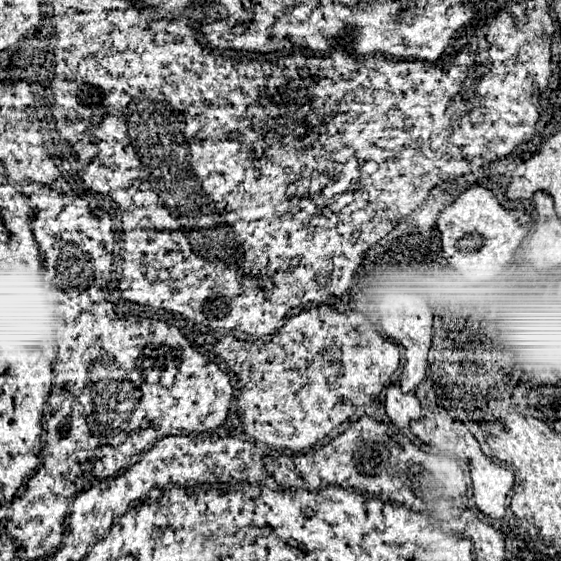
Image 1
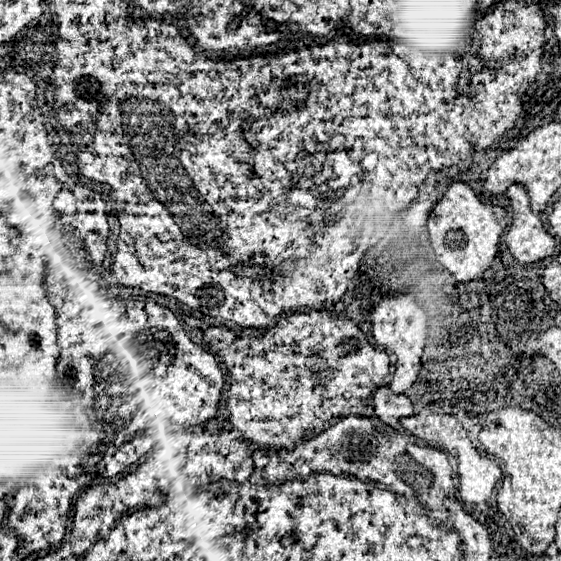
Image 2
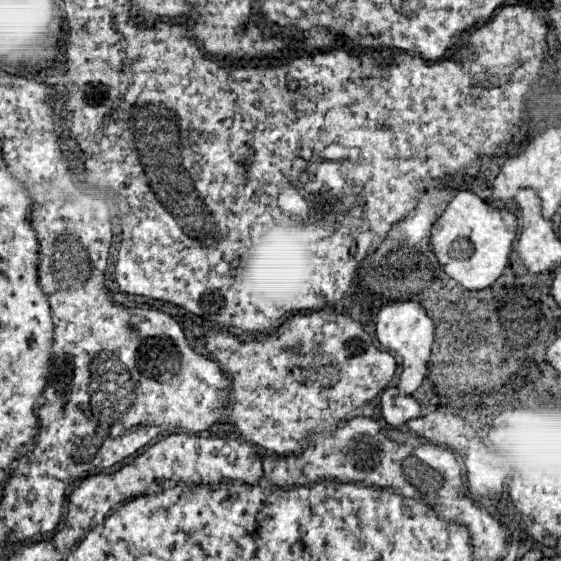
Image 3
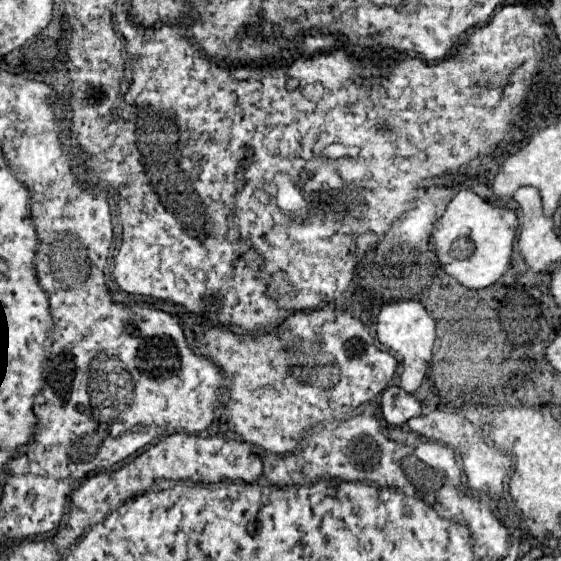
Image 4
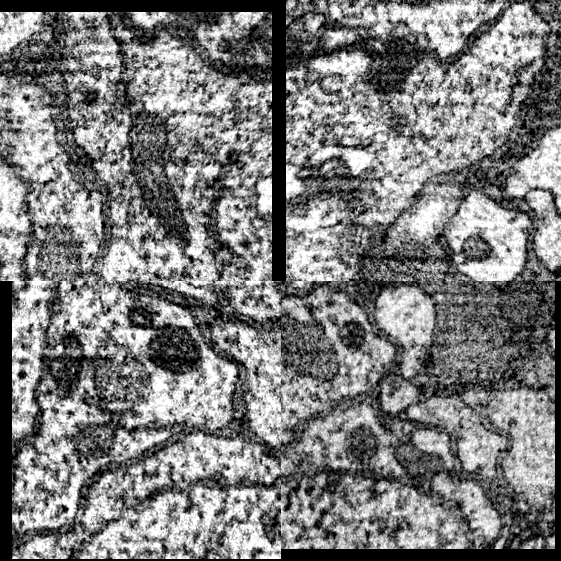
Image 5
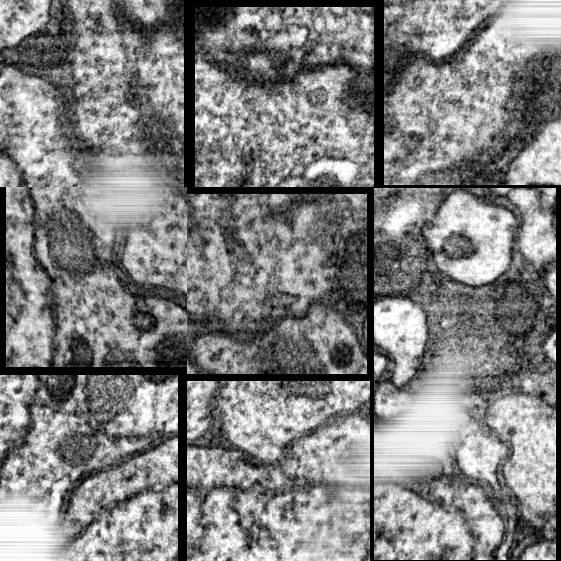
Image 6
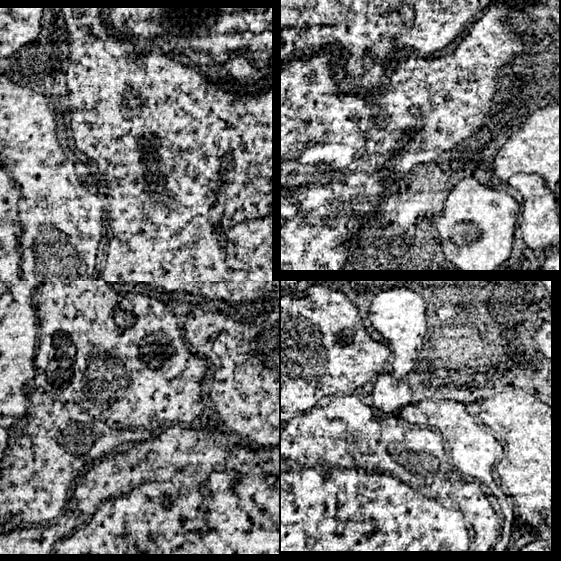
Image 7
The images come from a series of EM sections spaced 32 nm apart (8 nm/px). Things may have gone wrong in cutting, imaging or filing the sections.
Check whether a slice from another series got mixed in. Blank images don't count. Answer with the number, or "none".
none

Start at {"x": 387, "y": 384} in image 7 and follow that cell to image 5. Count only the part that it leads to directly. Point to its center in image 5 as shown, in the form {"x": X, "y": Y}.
{"x": 396, "y": 395}

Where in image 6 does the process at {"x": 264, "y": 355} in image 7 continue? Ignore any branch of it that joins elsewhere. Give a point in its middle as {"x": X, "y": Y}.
{"x": 270, "y": 392}

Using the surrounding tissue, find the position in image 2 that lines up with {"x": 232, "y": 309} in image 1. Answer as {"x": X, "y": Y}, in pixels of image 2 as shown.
{"x": 226, "y": 300}

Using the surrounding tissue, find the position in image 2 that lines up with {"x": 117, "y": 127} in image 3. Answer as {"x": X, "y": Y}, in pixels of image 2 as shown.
{"x": 110, "y": 122}

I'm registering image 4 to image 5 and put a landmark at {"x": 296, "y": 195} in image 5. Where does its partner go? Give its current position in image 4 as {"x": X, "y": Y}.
{"x": 296, "y": 203}

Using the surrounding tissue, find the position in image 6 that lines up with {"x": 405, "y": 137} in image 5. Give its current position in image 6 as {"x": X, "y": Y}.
{"x": 396, "y": 138}

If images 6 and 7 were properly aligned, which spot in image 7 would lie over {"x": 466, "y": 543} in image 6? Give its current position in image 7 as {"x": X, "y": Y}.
{"x": 462, "y": 541}

